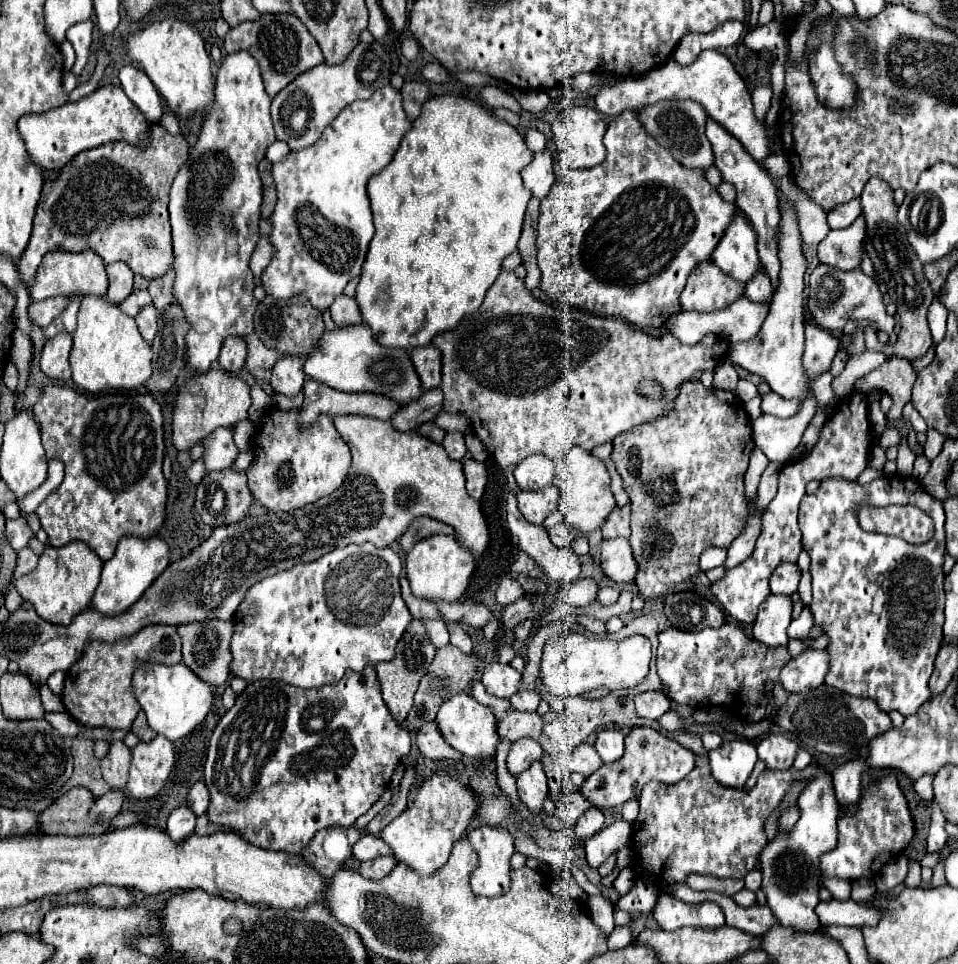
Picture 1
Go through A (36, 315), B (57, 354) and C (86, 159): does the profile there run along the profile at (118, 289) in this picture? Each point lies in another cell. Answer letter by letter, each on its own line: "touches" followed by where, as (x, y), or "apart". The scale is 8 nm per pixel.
A: apart
B: apart
C: touches (125, 263)

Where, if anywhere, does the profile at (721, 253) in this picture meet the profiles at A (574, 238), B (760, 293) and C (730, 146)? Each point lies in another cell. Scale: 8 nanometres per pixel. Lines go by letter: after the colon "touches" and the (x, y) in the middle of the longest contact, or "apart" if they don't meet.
A: touches (723, 235)
B: touches (753, 277)
C: touches (756, 238)

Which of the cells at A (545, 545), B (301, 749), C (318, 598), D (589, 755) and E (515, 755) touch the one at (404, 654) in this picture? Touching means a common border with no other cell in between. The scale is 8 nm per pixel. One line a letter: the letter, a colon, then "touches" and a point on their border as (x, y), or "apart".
A: apart
B: touches (383, 698)
C: touches (395, 645)
D: apart
E: apart

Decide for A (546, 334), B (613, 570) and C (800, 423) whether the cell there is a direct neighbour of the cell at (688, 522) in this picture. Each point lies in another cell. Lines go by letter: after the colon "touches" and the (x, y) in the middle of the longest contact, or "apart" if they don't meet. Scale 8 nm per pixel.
A: touches (642, 422)
B: touches (635, 561)
C: touches (752, 433)

